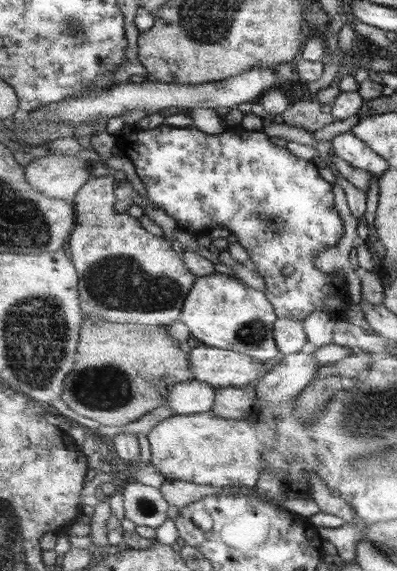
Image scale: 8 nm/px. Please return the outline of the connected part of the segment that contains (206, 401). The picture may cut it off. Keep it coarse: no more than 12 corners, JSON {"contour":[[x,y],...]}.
{"contour":[[197,379],[172,387],[177,415],[209,412],[217,389]]}

